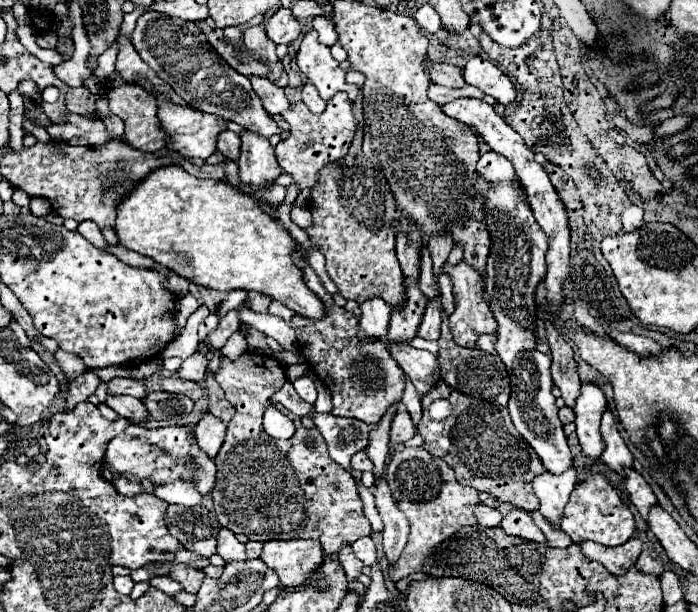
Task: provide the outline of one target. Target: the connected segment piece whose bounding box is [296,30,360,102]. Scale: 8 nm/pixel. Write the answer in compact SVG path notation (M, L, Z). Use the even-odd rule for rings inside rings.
M310 30L304 34L296 54L296 62L300 72L308 78L308 82L312 82L318 88L322 100L328 102L336 92L344 90L348 92L350 102L356 102L360 88L346 82L346 72L332 58L330 46L324 46L318 42L316 30Z

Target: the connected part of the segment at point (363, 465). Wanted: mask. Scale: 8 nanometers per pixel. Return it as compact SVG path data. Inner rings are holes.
M358 452L358 454L352 456L352 468L360 470L360 472L366 472L366 470L372 470L374 466L372 466L370 458L366 456L366 452Z

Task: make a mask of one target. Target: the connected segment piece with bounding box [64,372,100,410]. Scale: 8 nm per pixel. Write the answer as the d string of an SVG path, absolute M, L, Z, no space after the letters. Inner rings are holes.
M86 372L86 374L78 376L76 380L72 380L70 386L68 386L68 398L66 398L64 410L74 410L76 404L86 402L96 392L98 384L100 384L100 378L92 372Z

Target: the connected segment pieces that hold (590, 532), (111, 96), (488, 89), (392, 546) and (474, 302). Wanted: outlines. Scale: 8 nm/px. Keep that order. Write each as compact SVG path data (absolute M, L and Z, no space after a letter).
M592 474L574 488L570 502L564 510L562 530L572 538L572 542L578 544L592 540L602 546L620 546L632 538L636 524L632 512L624 506L624 502L620 500L618 492L610 486L610 482L602 474Z
M124 84L122 88L108 88L104 94L110 100L110 110L124 120L126 142L130 146L144 152L156 152L164 148L168 138L158 122L158 104L154 96L134 84Z
M480 56L468 60L464 68L464 80L466 84L480 88L484 94L494 96L504 106L510 106L516 100L516 88L510 82L510 78L500 68L496 68L490 60L484 60Z
M386 480L376 482L374 496L376 496L376 508L378 508L378 512L384 520L384 532L382 532L382 536L384 536L384 554L386 554L386 560L390 562L390 566L394 566L402 548L406 546L408 520L396 508Z
M464 260L458 262L456 266L450 266L448 262L442 266L442 272L448 274L452 278L452 292L454 292L454 302L456 302L456 310L454 314L450 314L450 330L454 336L454 342L462 348L476 348L476 342L482 334L490 334L496 336L498 324L488 308L488 302L484 298L484 282L482 276L470 268Z

